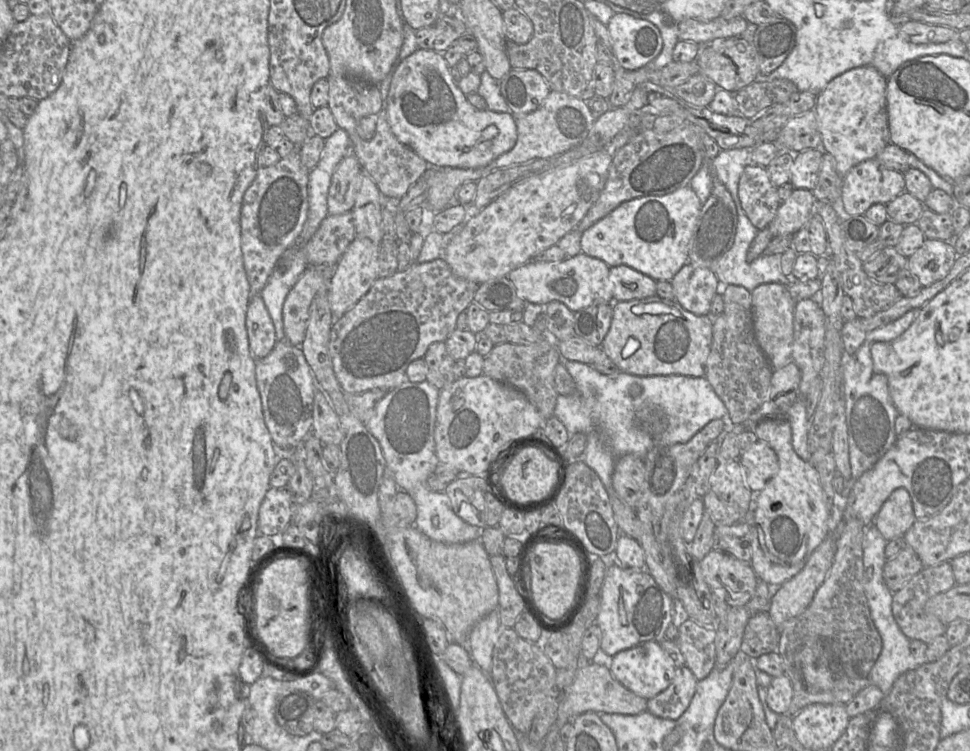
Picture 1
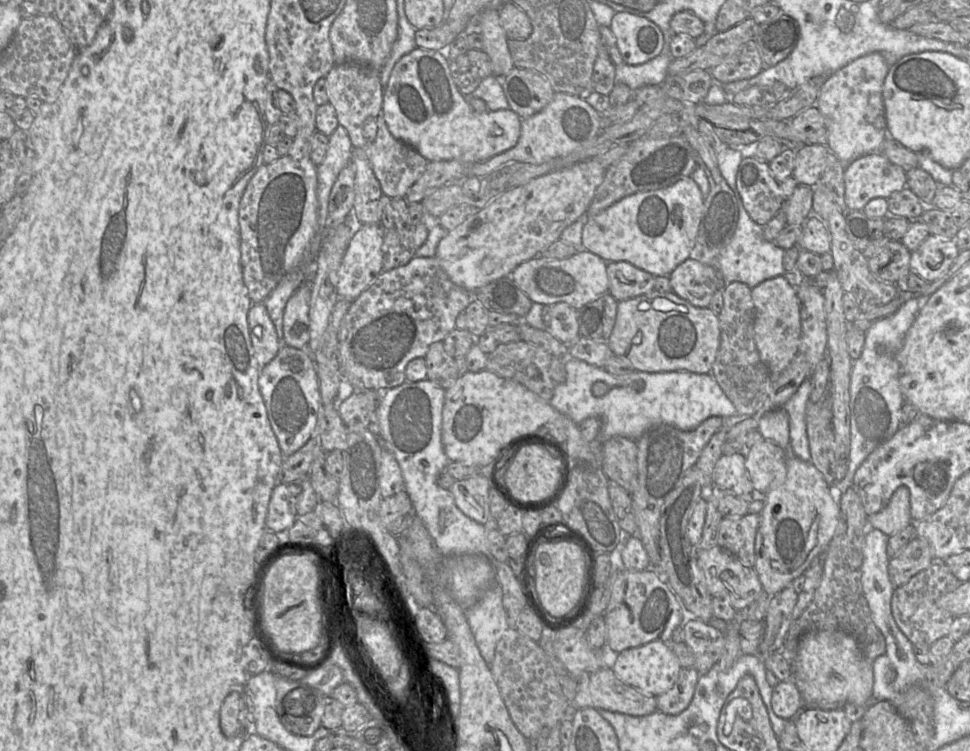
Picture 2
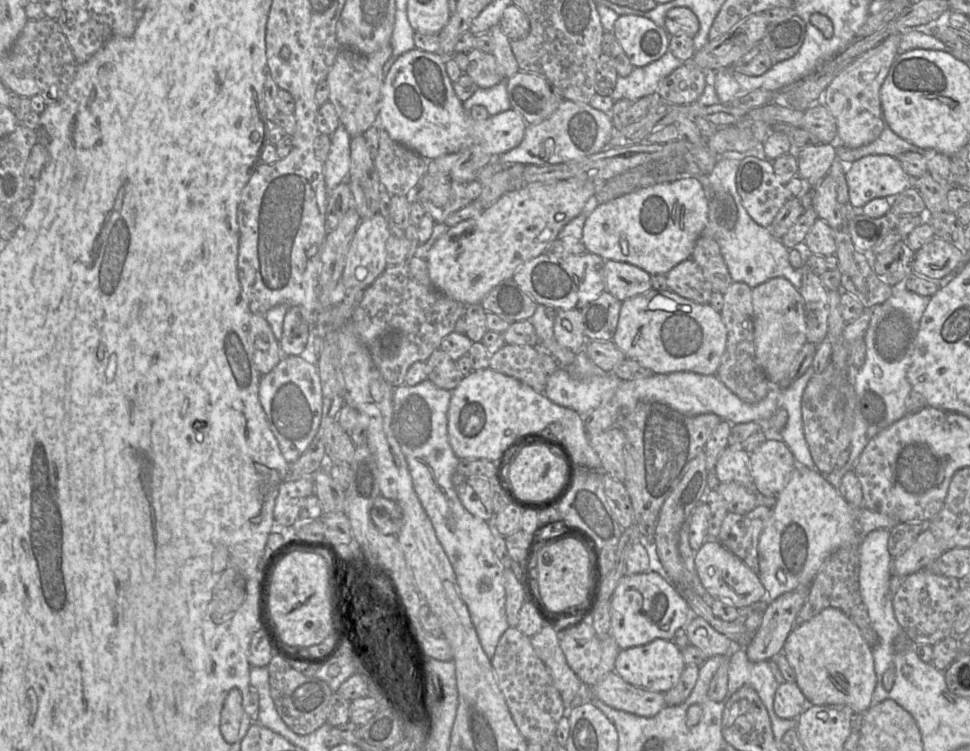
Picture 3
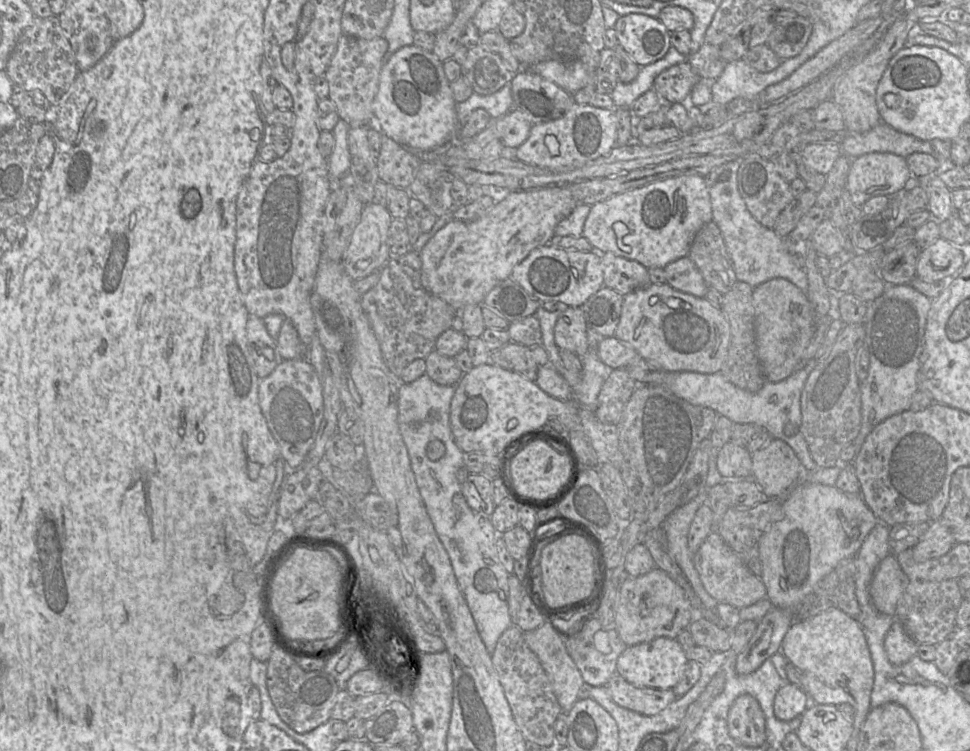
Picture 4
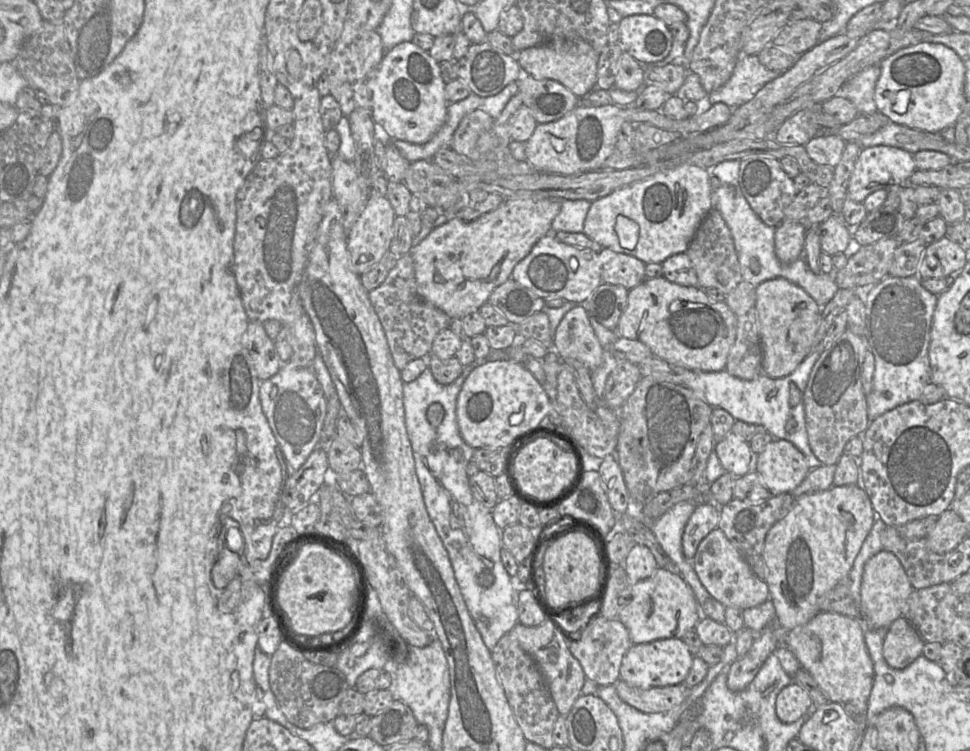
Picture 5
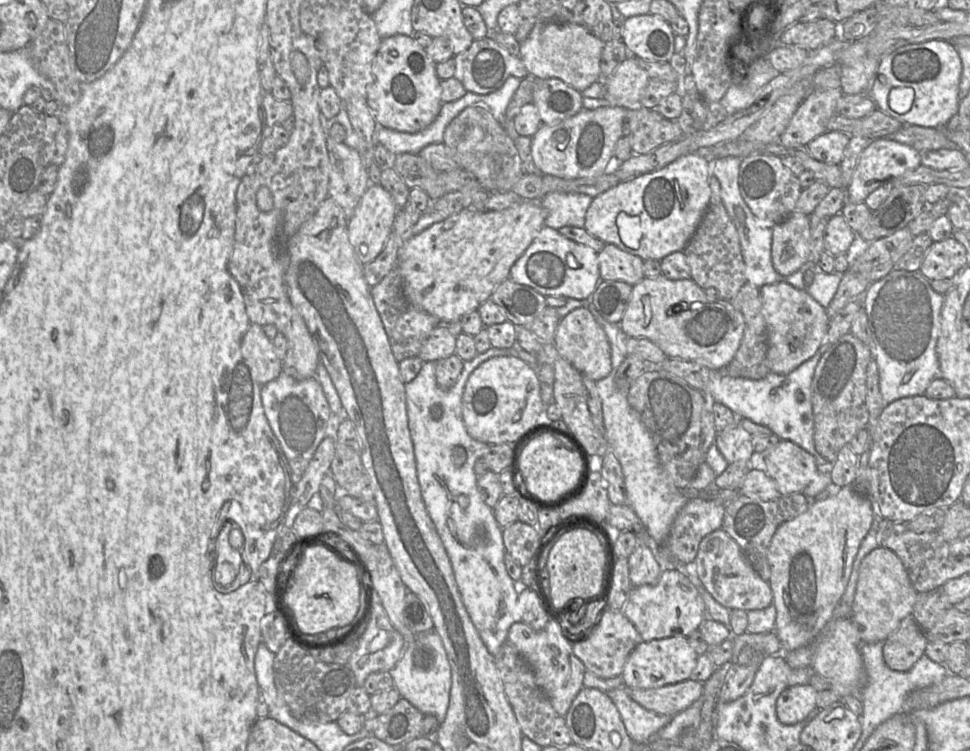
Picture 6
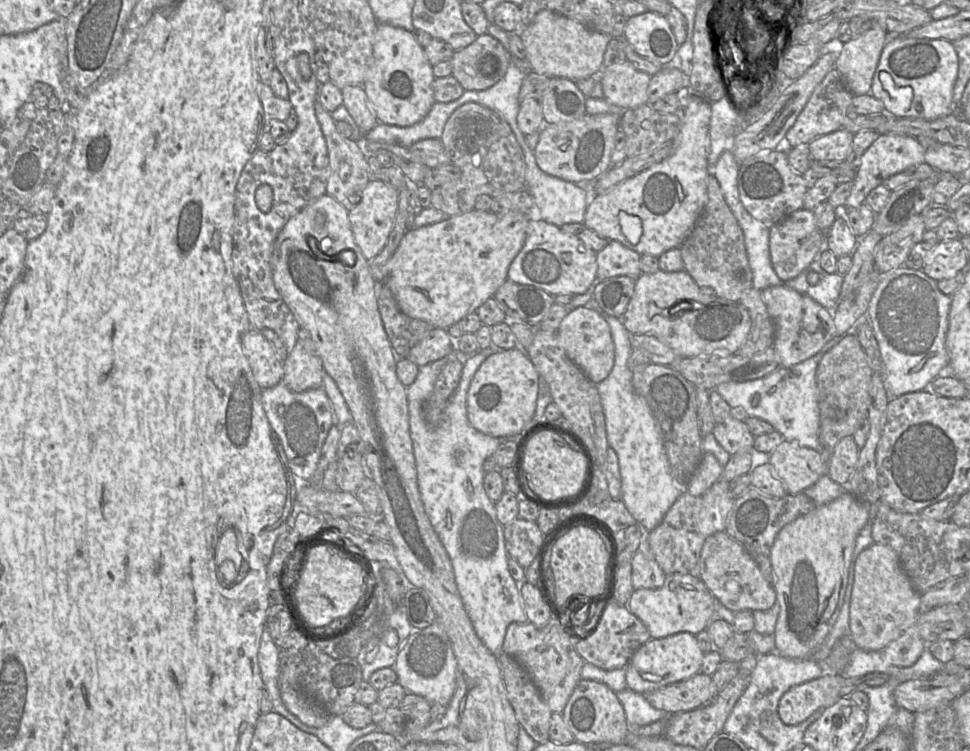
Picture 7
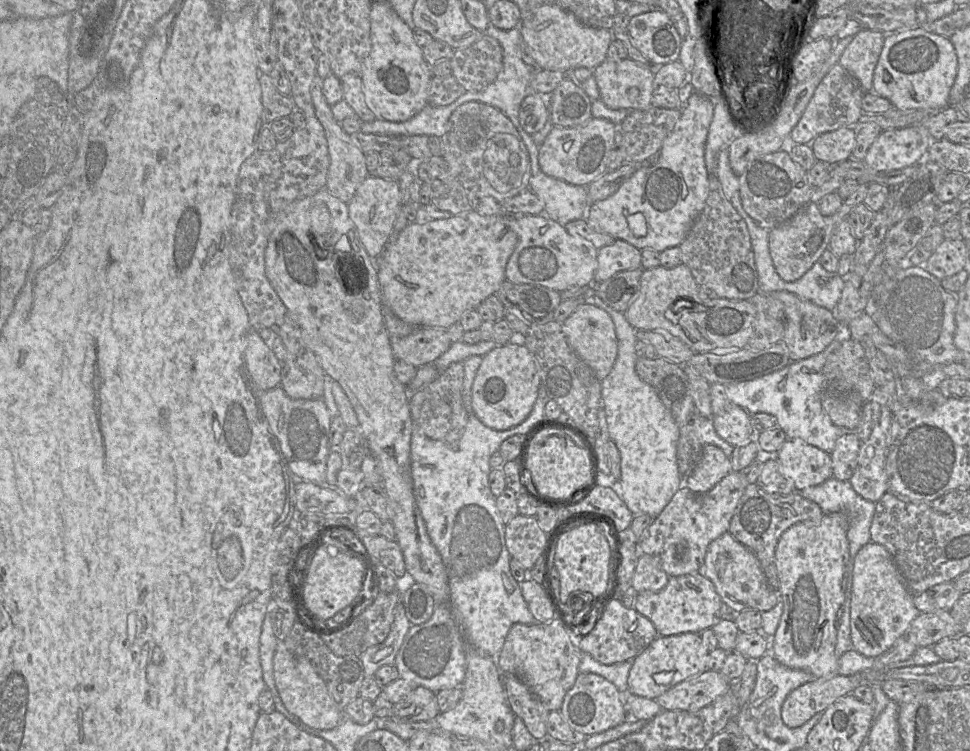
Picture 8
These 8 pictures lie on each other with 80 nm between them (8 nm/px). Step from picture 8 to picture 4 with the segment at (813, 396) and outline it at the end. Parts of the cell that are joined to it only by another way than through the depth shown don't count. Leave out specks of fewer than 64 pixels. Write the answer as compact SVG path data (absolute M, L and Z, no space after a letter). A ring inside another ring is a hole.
M813 358L800 365L788 378L780 382L766 381L763 387L755 393L738 388L728 381L720 371L713 374L692 371L672 372L672 380L661 385L666 385L673 394L690 404L713 409L718 415L730 419L733 424L757 424L763 427L772 438L786 442L795 452L804 472L811 472L819 467L812 459L801 432L801 393L815 364L816 360ZM787 421L795 424L796 433L792 436L787 436L784 433L784 426Z

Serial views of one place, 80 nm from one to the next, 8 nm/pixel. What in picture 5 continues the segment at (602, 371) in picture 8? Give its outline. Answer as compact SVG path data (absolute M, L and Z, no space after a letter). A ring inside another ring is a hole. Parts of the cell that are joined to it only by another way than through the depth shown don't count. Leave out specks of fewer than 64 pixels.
M577 305L564 315L556 328L554 349L561 360L576 359L590 371L601 365L604 350L583 306Z

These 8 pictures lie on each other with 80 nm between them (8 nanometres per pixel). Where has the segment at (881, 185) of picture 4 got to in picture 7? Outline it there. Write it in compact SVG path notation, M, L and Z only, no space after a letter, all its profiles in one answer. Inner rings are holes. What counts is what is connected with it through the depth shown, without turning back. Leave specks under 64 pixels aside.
M881 133L876 140L865 150L860 159L860 165L853 180L853 187L846 199L845 208L857 207L864 203L871 190L890 176L907 168L924 162L926 148L921 142L910 135Z

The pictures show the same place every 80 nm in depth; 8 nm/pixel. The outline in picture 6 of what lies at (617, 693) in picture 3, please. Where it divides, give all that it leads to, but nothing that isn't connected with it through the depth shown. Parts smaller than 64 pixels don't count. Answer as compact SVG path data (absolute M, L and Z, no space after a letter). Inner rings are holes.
M695 680L652 689L626 688L629 696L642 707L659 714L675 715L689 708L704 691L704 683Z

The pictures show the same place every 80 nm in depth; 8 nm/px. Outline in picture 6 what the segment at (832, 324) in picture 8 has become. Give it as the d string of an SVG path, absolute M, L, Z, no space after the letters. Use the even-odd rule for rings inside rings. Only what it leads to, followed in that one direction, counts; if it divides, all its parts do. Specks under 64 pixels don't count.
M785 281L763 285L760 290L762 314L767 331L770 372L787 375L811 358L826 340L830 318L812 296Z

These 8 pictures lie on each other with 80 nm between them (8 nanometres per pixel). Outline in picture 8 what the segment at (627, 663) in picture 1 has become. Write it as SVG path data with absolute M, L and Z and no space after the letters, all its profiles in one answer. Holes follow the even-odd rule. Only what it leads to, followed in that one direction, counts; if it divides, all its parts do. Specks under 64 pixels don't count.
M687 632L654 639L632 660L628 676L628 692L645 698L656 699L676 684L707 670L710 651L699 633Z

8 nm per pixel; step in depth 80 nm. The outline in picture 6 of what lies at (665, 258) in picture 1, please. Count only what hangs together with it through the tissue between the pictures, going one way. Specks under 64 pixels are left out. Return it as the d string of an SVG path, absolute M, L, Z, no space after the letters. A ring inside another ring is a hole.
M702 153L680 156L659 170L622 181L594 197L586 212L584 228L605 244L614 244L644 261L660 261L675 251L683 251L697 229L710 200L709 177L710 161Z

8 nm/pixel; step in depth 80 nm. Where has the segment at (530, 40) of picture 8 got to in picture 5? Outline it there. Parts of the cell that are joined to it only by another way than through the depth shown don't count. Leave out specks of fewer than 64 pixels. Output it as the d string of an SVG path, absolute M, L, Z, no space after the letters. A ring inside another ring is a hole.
M578 39L526 48L518 52L516 58L529 75L536 79L556 80L581 99L596 88L599 55L588 42Z

